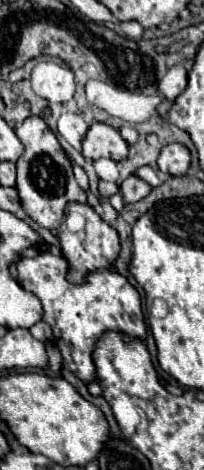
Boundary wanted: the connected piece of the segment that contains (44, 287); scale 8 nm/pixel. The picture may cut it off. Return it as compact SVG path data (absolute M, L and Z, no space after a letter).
M41 253L33 259L21 257L17 263L17 281L23 289L35 293L41 299L43 321L53 329L53 337L63 355L65 369L89 385L96 379L96 369L91 359L95 341L109 329L145 339L143 307L137 289L115 269L99 269L87 273L83 283L71 283L67 279L69 269L71 267L65 257L55 257L51 253Z

